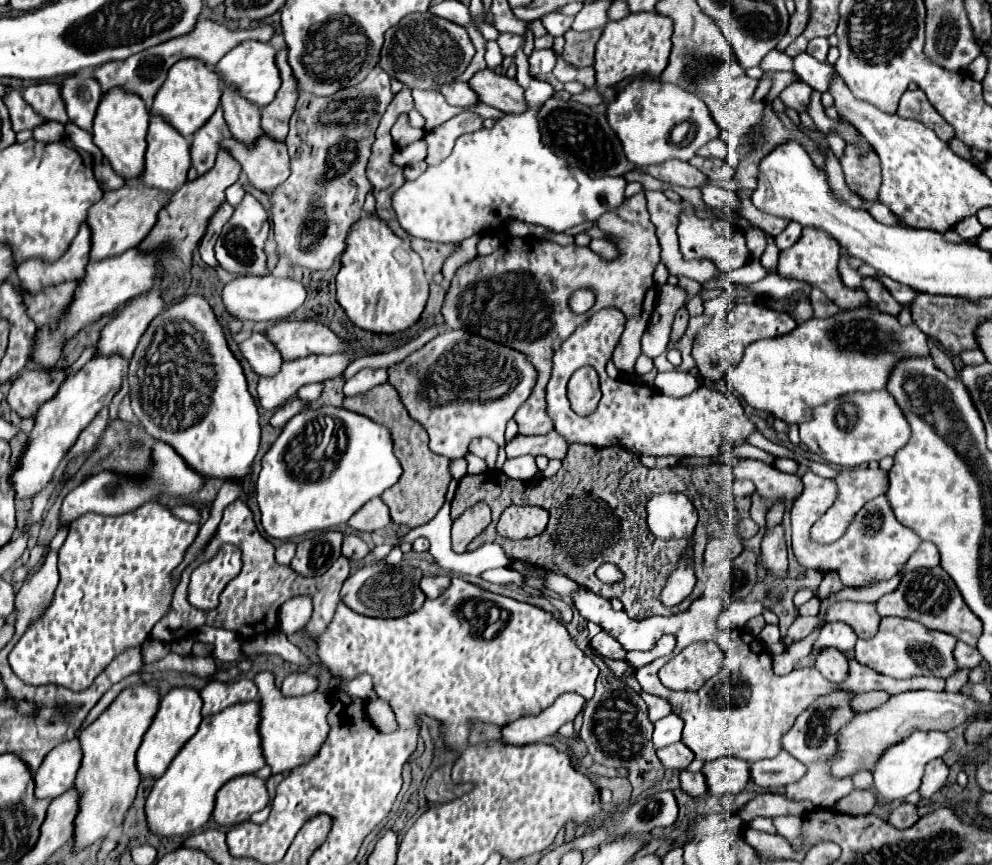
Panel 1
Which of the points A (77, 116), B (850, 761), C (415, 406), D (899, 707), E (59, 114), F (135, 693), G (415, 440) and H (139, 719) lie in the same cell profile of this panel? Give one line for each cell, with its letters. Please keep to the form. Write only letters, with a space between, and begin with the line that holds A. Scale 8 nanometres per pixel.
A
B D
C
E
F H
G

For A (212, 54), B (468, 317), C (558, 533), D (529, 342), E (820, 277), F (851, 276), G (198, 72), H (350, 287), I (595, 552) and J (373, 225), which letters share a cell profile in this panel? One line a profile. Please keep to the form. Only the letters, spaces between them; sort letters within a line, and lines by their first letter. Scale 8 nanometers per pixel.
A
B D
C I
E
F
G
H J

